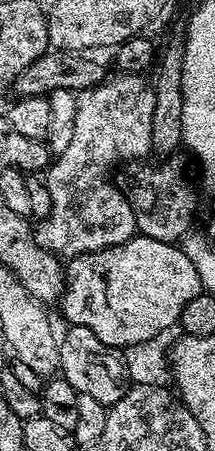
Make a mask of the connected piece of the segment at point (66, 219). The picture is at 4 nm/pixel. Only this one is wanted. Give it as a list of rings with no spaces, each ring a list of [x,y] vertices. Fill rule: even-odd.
[[[116,74],[111,78],[107,78],[102,81],[100,85],[96,85],[93,88],[81,91],[76,98],[76,117],[74,118],[74,135],[70,138],[70,146],[66,146],[66,150],[63,154],[55,157],[51,161],[50,167],[46,172],[47,190],[48,196],[52,199],[52,209],[48,211],[48,215],[43,217],[35,225],[34,235],[36,241],[45,248],[47,252],[52,253],[56,258],[71,258],[73,256],[80,256],[83,252],[97,252],[103,248],[109,248],[110,246],[118,246],[119,244],[125,244],[127,240],[131,240],[133,236],[137,235],[136,219],[134,218],[134,212],[132,210],[132,204],[128,201],[127,195],[123,191],[119,192],[114,185],[111,184],[108,179],[112,176],[112,171],[119,166],[123,160],[127,162],[140,162],[145,159],[144,155],[149,155],[152,152],[152,139],[150,138],[150,126],[154,122],[154,88],[151,83],[148,84],[140,77],[140,74]]]

